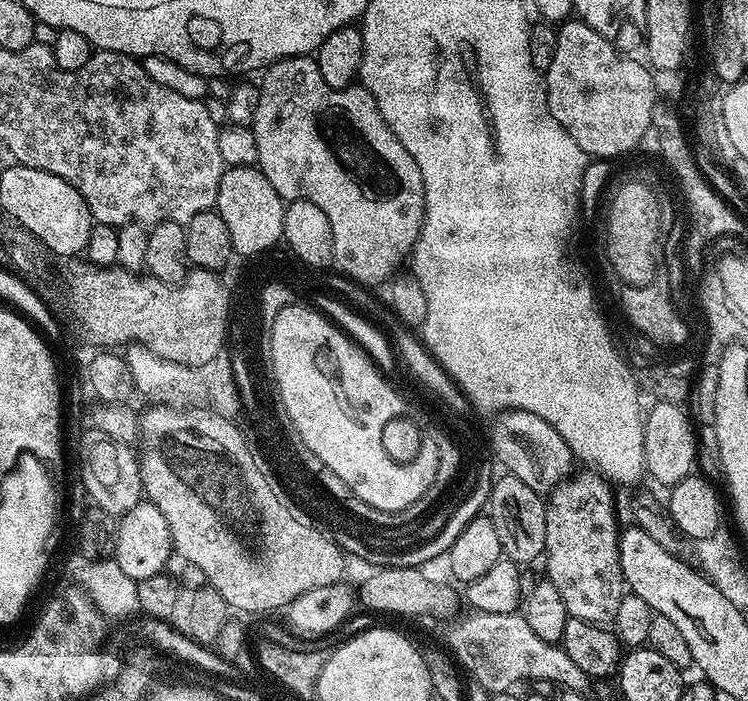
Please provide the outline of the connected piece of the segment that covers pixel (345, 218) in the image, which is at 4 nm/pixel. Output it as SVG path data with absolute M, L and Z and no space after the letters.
M311 55L286 56L283 60L269 64L263 76L264 81L259 81L258 84L260 89L258 106L254 110L254 118L250 125L254 138L257 140L256 164L261 174L267 178L270 186L274 186L274 190L278 190L278 194L285 202L294 200L314 202L314 206L318 206L318 210L322 210L322 214L326 214L326 218L330 218L332 259L335 267L343 275L358 283L361 280L371 280L377 286L391 281L394 273L400 268L399 264L403 260L405 263L409 259L416 239L420 236L420 227L424 224L424 183L422 182L422 170L418 170L418 162L414 162L414 158L410 158L410 150L406 150L406 146L402 146L402 142L398 142L394 130L390 130L390 126L382 118L376 99L363 86L351 88L326 86L326 82L322 78L322 70L318 70L316 61Z

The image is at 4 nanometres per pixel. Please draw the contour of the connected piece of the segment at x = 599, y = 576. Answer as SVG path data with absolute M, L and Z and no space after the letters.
M580 471L563 480L547 497L542 563L548 567L547 580L554 582L558 594L562 594L569 616L582 622L608 626L615 621L618 606L626 594L620 566L622 528L616 525L613 485L599 472Z

